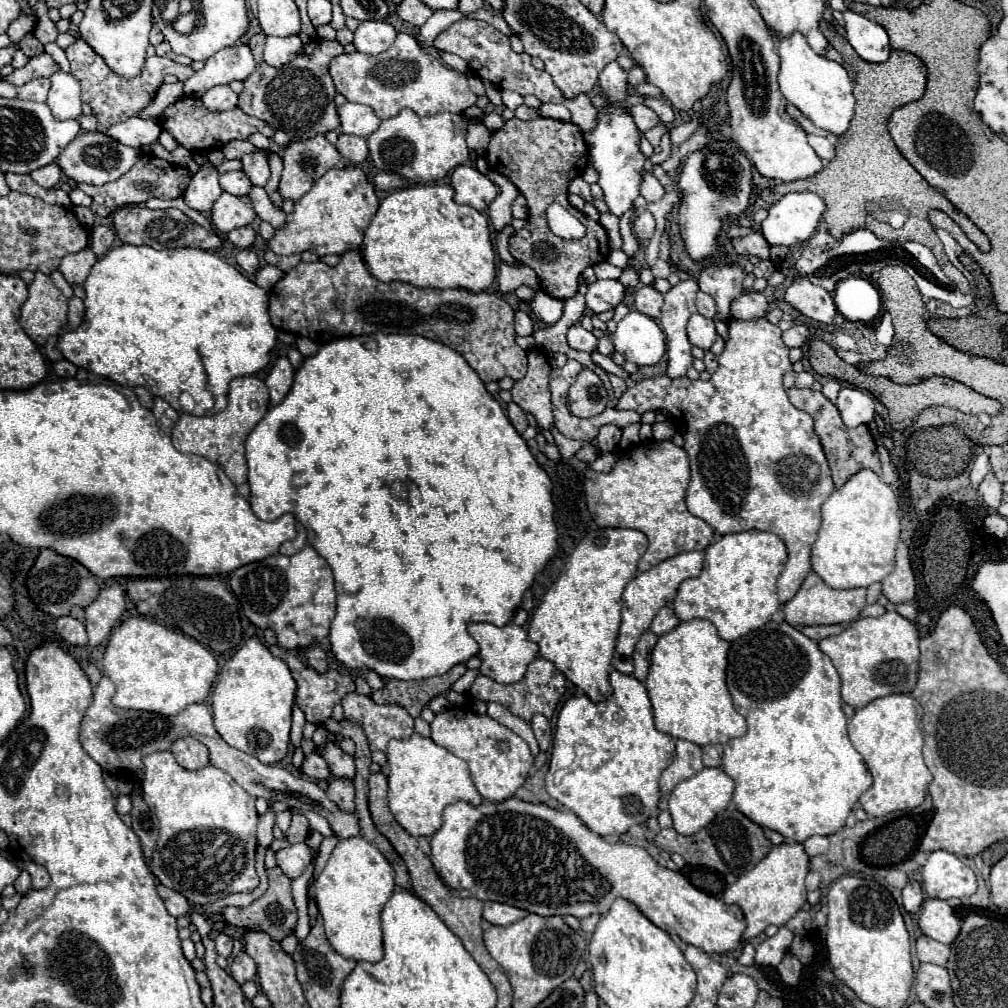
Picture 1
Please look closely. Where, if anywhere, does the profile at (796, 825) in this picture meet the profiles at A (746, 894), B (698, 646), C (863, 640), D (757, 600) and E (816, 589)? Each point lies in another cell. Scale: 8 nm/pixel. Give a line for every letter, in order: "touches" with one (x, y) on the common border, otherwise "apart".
A: touches (794, 841)
B: touches (732, 699)
C: touches (834, 667)
D: touches (751, 631)
E: touches (790, 624)

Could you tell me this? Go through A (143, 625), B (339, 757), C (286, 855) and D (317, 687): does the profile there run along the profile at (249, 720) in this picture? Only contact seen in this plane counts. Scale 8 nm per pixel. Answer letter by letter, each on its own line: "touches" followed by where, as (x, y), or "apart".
A: touches (214, 682)
B: apart
C: apart
D: touches (296, 689)

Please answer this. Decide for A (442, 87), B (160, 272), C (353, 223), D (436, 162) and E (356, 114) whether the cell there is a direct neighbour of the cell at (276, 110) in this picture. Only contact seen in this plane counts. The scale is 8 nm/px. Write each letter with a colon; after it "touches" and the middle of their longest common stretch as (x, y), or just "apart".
A: touches (329, 71)
B: apart
C: apart
D: apart
E: touches (338, 119)

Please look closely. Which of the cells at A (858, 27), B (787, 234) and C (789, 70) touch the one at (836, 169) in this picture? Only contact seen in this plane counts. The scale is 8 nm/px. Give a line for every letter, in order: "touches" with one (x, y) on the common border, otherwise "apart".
A: touches (861, 56)
B: touches (823, 202)
C: touches (853, 96)

